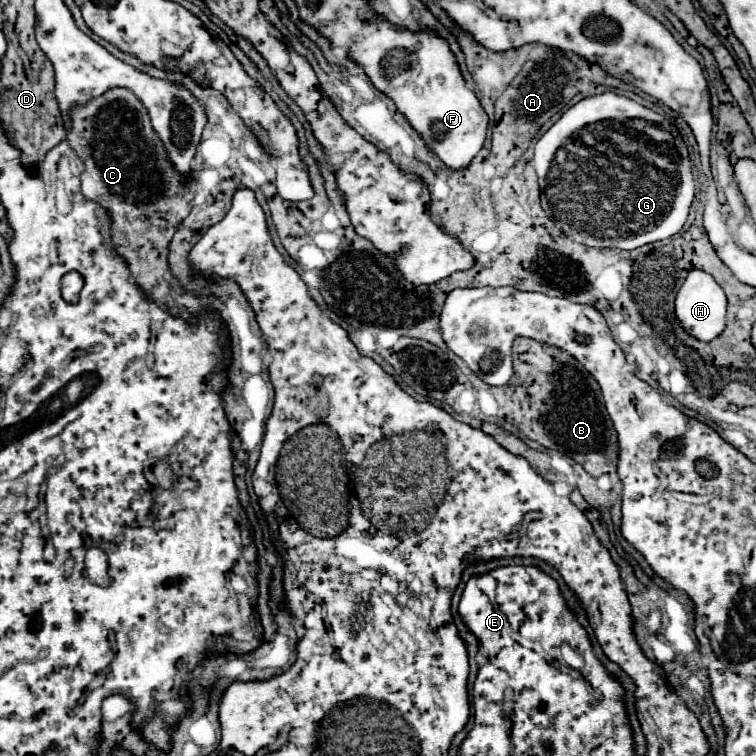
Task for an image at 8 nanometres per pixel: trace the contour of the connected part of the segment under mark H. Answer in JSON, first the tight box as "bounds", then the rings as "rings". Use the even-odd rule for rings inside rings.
{"bounds":[675,271,727,341],"rings":[[[691,271],[681,285],[675,299],[675,315],[679,323],[699,341],[713,341],[725,329],[725,313],[727,313],[727,297],[721,285],[705,271]]]}

